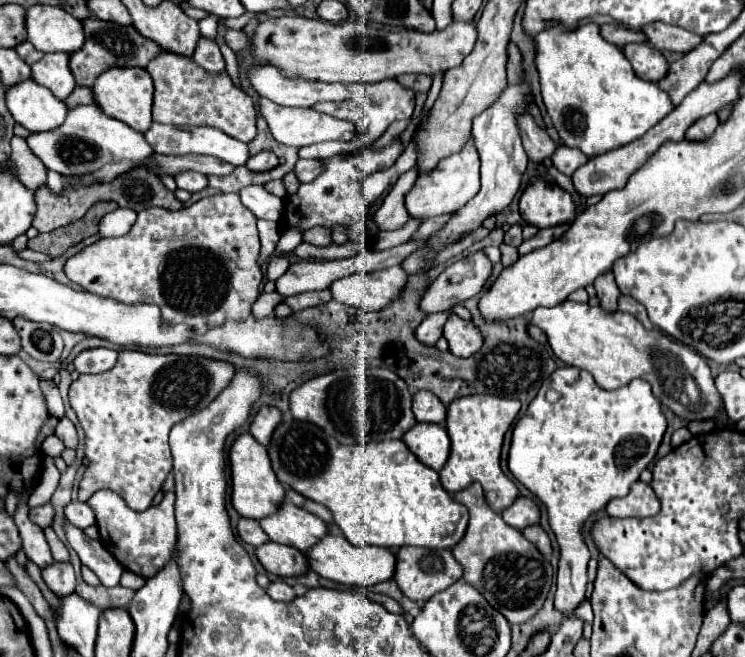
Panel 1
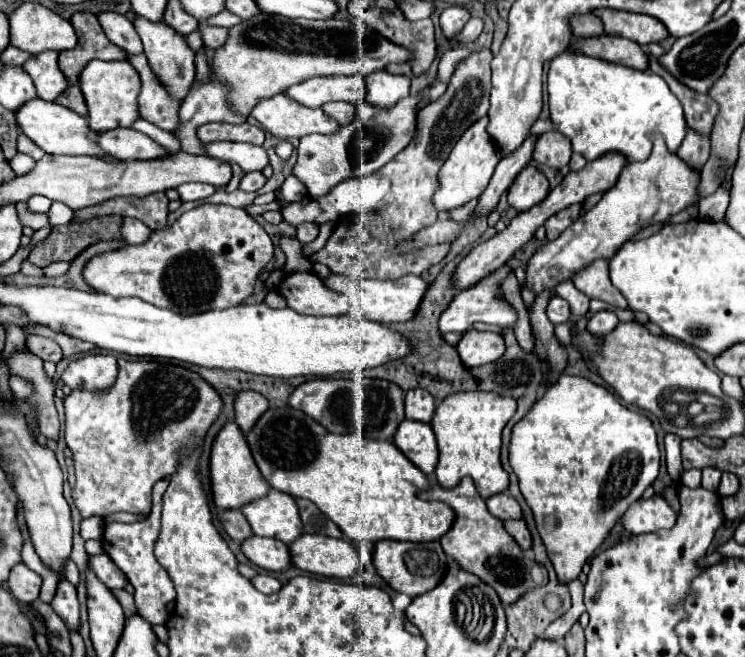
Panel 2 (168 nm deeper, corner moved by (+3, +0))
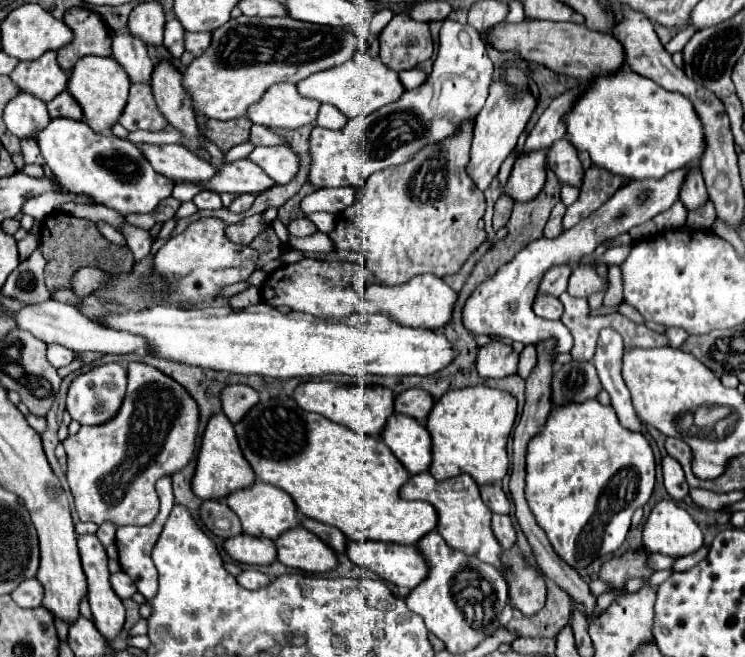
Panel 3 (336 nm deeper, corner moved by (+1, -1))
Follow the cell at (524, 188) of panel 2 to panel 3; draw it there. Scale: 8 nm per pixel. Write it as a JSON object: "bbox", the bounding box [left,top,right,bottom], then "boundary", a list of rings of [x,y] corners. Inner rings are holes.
{"bbox":[505,150,545,202],"boundary":[[[545,150],[525,152],[523,156],[517,156],[509,174],[509,182],[505,186],[505,194],[517,202],[533,200],[545,184],[545,156]]]}

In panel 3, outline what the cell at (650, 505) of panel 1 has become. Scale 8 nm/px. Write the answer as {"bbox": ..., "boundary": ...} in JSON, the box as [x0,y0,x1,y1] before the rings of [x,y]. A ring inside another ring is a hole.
{"bbox":[643,500,703,558],"boundary":[[[661,500],[659,504],[655,504],[653,512],[649,514],[647,522],[643,524],[643,546],[649,552],[661,552],[661,554],[667,554],[673,558],[681,558],[691,552],[697,552],[703,546],[703,532],[693,522],[693,518],[689,516],[687,510],[679,508],[673,500]]]}

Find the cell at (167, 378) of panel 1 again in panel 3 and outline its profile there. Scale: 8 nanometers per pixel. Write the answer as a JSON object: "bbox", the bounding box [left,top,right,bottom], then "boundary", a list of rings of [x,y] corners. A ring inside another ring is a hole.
{"bbox":[63,362,199,526],"boundary":[[[131,362],[129,388],[115,418],[103,426],[81,426],[63,446],[67,450],[67,484],[81,522],[145,526],[159,512],[155,482],[185,468],[195,452],[199,412],[189,392],[153,366]]]}

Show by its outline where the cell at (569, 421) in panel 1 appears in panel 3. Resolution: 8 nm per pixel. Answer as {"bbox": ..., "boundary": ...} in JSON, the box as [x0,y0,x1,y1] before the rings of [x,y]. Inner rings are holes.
{"bbox":[525,400,655,570],"boundary":[[[587,400],[583,404],[567,404],[563,408],[555,408],[551,410],[549,418],[547,418],[547,424],[545,428],[541,430],[539,436],[535,436],[531,442],[529,442],[529,452],[527,452],[527,488],[525,488],[525,494],[527,494],[527,502],[529,502],[529,508],[533,512],[533,516],[537,518],[539,526],[545,530],[551,546],[555,548],[555,552],[569,564],[573,566],[575,570],[583,570],[587,568],[595,558],[599,556],[605,556],[605,554],[613,554],[615,550],[621,548],[621,544],[625,542],[625,536],[629,532],[629,524],[631,524],[631,516],[637,508],[641,508],[653,494],[653,486],[655,486],[655,456],[653,456],[653,450],[649,446],[649,440],[641,434],[635,434],[635,432],[629,432],[625,430],[619,420],[617,420],[617,414],[611,406],[603,406],[599,404],[597,400]]]}

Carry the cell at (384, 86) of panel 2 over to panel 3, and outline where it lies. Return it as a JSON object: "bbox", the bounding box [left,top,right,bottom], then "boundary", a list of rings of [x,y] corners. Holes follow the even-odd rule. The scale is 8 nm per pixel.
{"bbox":[399,68,427,90],"boundary":[[[413,68],[413,70],[399,72],[399,78],[401,78],[401,82],[403,82],[403,86],[405,86],[407,90],[413,90],[413,88],[421,86],[421,84],[427,80],[427,74],[421,72],[421,70],[417,70],[417,68]]]}

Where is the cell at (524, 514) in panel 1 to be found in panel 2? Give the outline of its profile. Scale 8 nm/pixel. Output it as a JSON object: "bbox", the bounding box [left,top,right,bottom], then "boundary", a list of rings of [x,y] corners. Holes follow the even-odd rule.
{"bbox":[487,493,523,521],"boundary":[[[499,493],[487,499],[487,509],[501,521],[505,519],[523,519],[523,511],[517,499],[509,493]]]}

